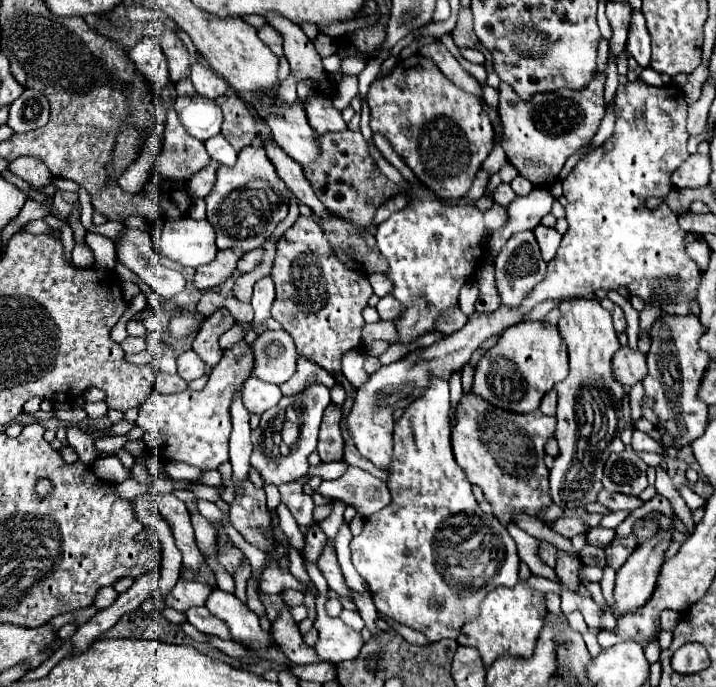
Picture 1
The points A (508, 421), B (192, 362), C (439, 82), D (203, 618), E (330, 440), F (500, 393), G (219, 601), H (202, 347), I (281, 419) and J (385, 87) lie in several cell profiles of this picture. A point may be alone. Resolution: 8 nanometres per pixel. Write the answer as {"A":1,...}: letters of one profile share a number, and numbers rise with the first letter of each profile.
{"A":1,"B":2,"C":3,"D":4,"E":5,"F":6,"G":7,"H":8,"I":9,"J":3}

